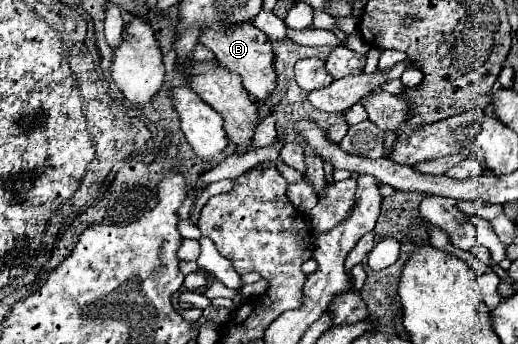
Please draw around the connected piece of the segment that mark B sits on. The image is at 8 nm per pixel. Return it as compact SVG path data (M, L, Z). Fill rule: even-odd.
M241 22L231 28L219 28L219 30L205 28L199 36L199 42L215 54L215 58L221 66L225 66L227 70L233 70L241 76L243 88L247 90L247 94L253 100L267 100L271 96L277 74L273 68L271 42L259 28L255 28L251 22Z

